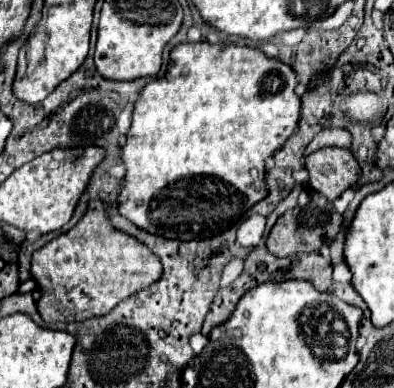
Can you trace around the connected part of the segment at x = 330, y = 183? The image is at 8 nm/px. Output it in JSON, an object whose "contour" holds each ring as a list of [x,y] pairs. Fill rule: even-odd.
{"contour":[[[339,147],[319,149],[307,155],[305,169],[309,171],[309,187],[329,201],[341,197],[341,193],[353,187],[361,175],[361,167],[353,153]]]}

